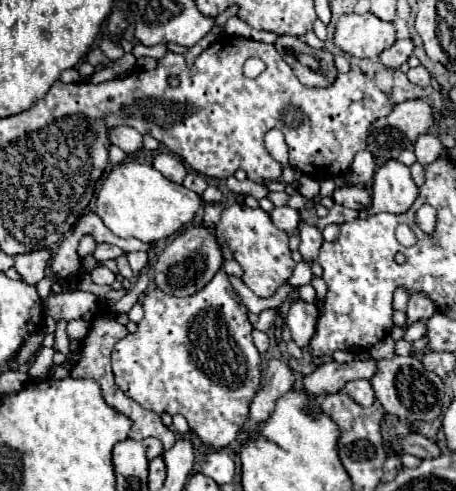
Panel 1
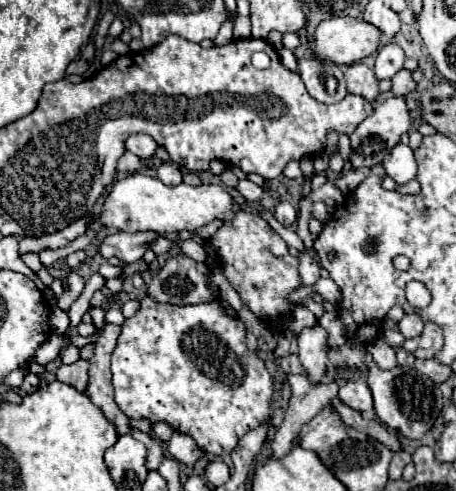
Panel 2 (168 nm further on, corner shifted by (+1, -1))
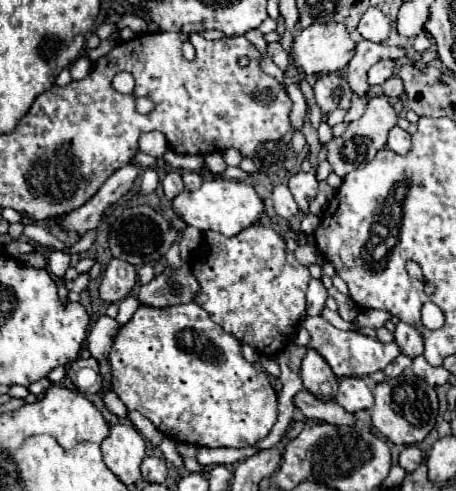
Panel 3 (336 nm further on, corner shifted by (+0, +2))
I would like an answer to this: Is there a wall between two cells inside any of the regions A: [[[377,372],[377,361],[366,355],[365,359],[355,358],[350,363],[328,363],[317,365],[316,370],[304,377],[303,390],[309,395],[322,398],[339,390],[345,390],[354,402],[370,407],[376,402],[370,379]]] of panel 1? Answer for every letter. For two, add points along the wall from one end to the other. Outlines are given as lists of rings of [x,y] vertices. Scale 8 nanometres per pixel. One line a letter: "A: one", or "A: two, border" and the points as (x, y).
A: two, border (369, 381), (365, 378), (352, 379), (343, 386), (344, 388)

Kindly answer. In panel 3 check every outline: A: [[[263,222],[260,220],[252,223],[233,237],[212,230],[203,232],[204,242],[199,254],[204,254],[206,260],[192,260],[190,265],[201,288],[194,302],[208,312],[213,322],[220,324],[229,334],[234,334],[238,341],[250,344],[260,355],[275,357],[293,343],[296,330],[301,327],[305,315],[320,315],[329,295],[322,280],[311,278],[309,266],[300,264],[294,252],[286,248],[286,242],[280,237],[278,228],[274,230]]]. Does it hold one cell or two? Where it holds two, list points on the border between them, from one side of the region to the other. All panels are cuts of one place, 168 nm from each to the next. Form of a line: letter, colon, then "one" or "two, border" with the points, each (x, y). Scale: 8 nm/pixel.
A: two, border (311, 278), (307, 282), (304, 295), (306, 314)

